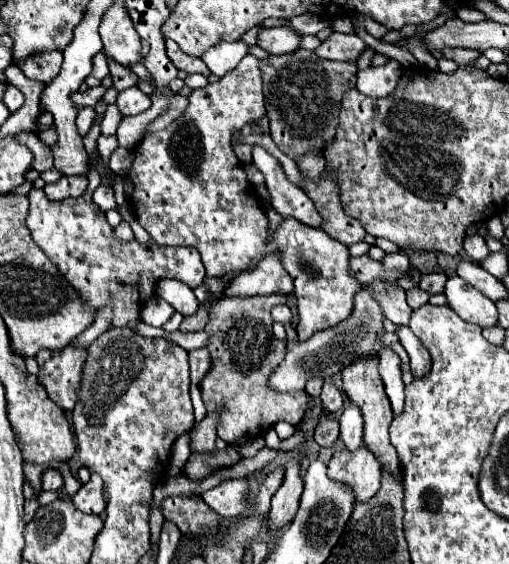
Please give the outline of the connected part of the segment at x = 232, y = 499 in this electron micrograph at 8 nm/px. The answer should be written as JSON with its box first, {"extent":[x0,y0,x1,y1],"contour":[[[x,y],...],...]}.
{"extent":[201,479,247,519],"contour":[[[231,479],[205,491],[201,497],[223,519],[235,519],[237,515],[243,515],[247,511],[245,495],[247,495],[245,479]]]}

